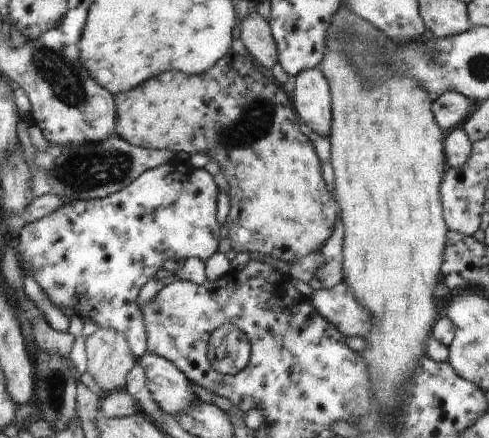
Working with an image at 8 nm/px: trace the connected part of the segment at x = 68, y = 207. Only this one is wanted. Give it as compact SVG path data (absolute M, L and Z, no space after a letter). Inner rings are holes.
M170 161L164 165L149 169L143 173L132 185L125 187L122 191L108 196L104 199L93 200L76 200L66 204L61 210L52 215L46 216L37 222L26 224L18 234L20 239L19 251L24 258L31 262L35 269L35 278L43 291L52 299L52 301L60 307L61 305L74 309L75 313L80 315L84 321L92 321L99 324L104 329L115 329L127 335L127 339L133 347L134 353L143 358L149 353L149 331L146 323L145 313L140 307L139 299L142 290L145 289L162 265L163 261L173 259L176 261L184 261L188 258L198 258L201 260L210 259L216 251L218 251L218 243L220 243L220 235L218 235L218 221L216 221L216 195L218 189L214 185L212 174L208 173L204 168L191 167L188 162L183 163L183 167L176 167L176 161Z

